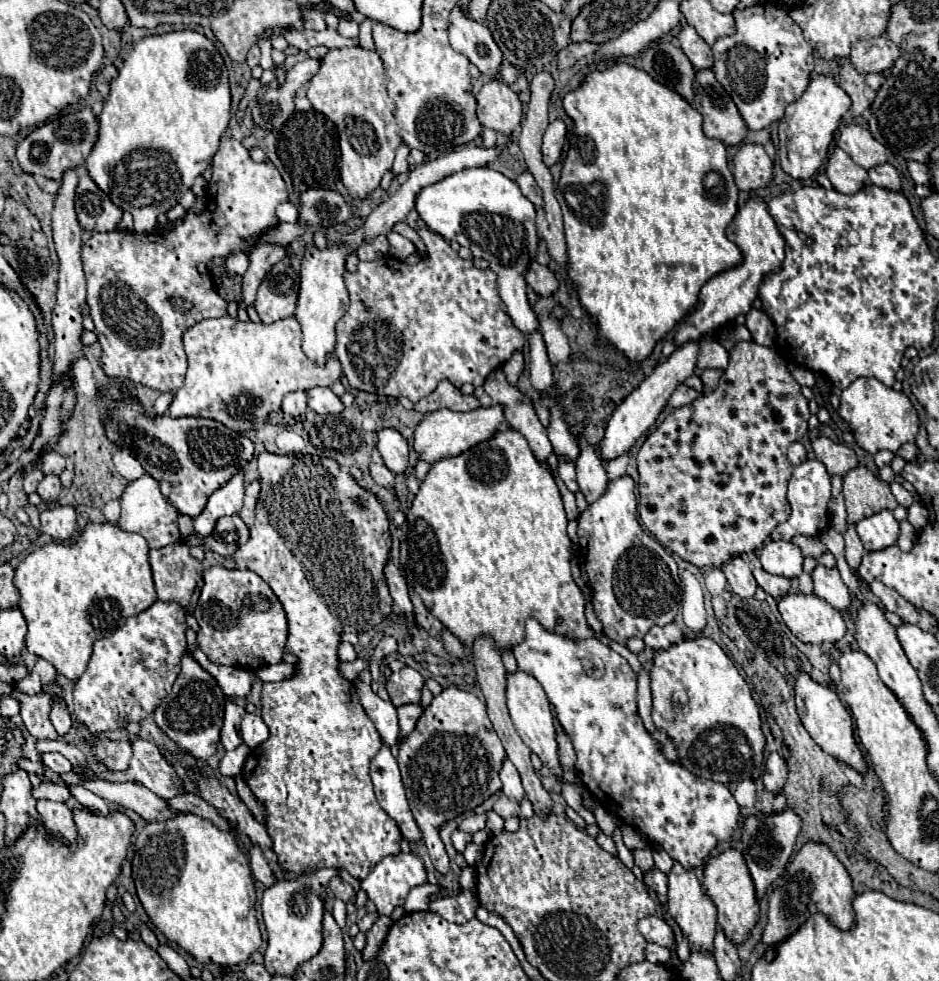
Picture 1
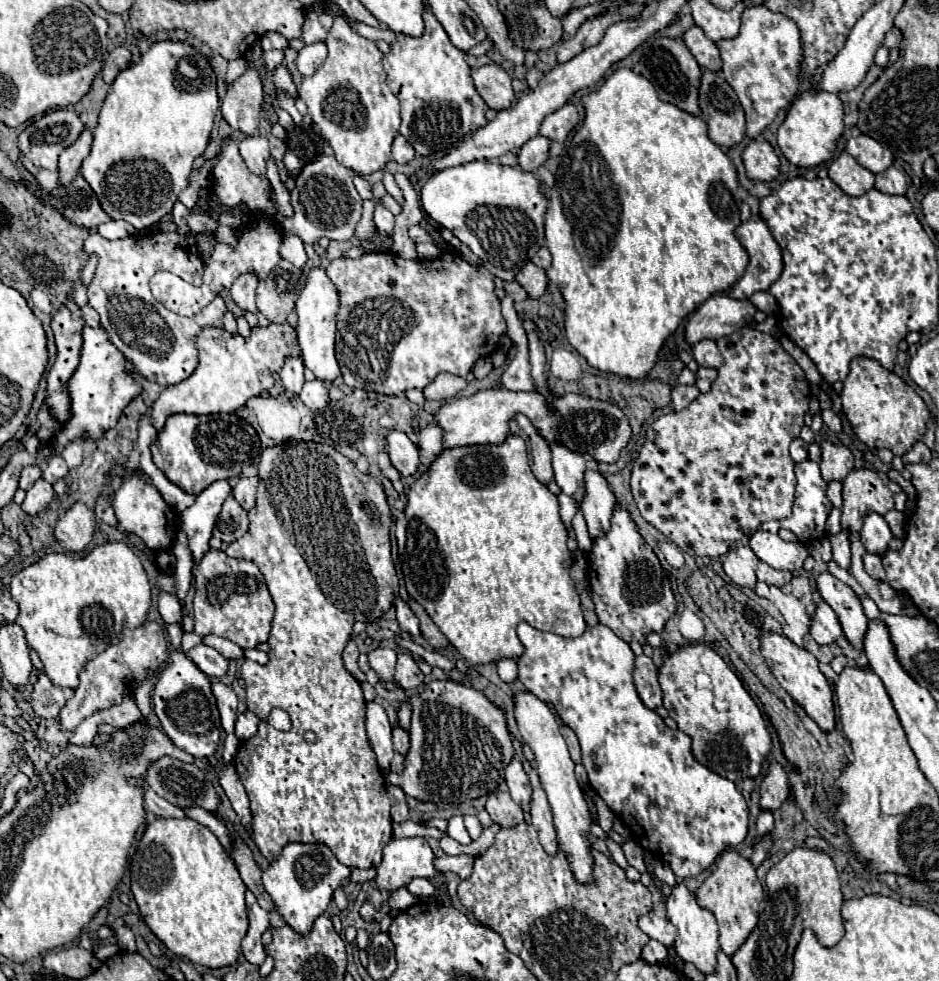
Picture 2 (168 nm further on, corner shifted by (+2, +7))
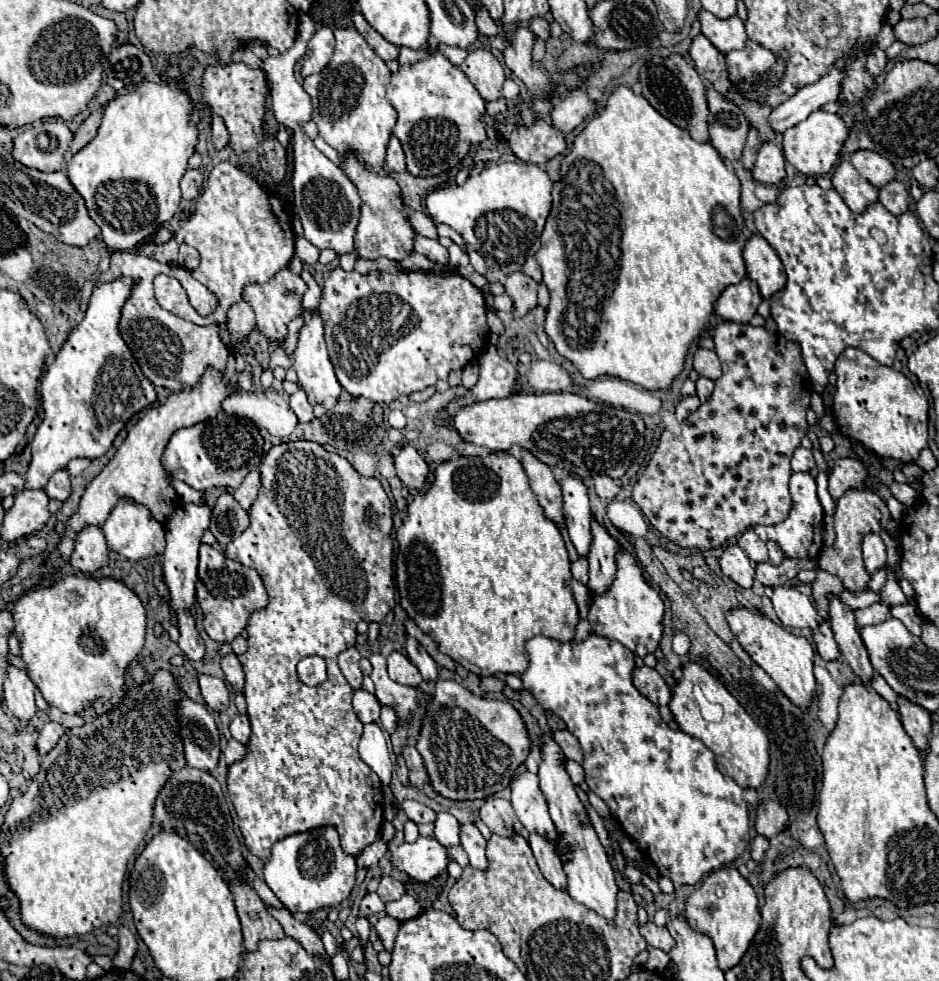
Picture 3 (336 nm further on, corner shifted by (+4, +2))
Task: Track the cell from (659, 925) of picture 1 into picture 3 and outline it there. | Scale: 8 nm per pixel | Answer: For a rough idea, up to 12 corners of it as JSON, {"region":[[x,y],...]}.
{"region":[[653,921],[641,925],[641,935],[651,947],[669,951],[673,937],[667,927]]}

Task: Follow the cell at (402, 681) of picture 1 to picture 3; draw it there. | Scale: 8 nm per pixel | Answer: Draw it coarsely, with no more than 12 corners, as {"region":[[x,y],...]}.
{"region":[[403,653],[387,657],[389,677],[417,687],[423,681],[417,667]]}

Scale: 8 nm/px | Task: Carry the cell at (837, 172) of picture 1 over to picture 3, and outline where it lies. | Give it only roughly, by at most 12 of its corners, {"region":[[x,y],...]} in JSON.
{"region":[[847,159],[831,181],[855,213],[877,201],[879,189],[863,179]]}

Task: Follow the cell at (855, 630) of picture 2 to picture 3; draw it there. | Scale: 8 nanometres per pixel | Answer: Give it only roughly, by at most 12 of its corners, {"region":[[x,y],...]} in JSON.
{"region":[[829,599],[829,625],[849,667],[869,685],[873,667],[855,611]]}

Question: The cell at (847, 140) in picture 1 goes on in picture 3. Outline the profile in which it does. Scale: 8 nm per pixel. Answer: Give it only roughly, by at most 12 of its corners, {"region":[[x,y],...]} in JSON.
{"region":[[875,151],[849,161],[877,189],[895,179],[893,165]]}

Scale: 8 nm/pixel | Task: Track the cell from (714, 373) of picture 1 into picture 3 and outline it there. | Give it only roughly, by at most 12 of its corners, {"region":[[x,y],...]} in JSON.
{"region":[[697,379],[697,397],[701,403],[713,393],[713,381]]}

